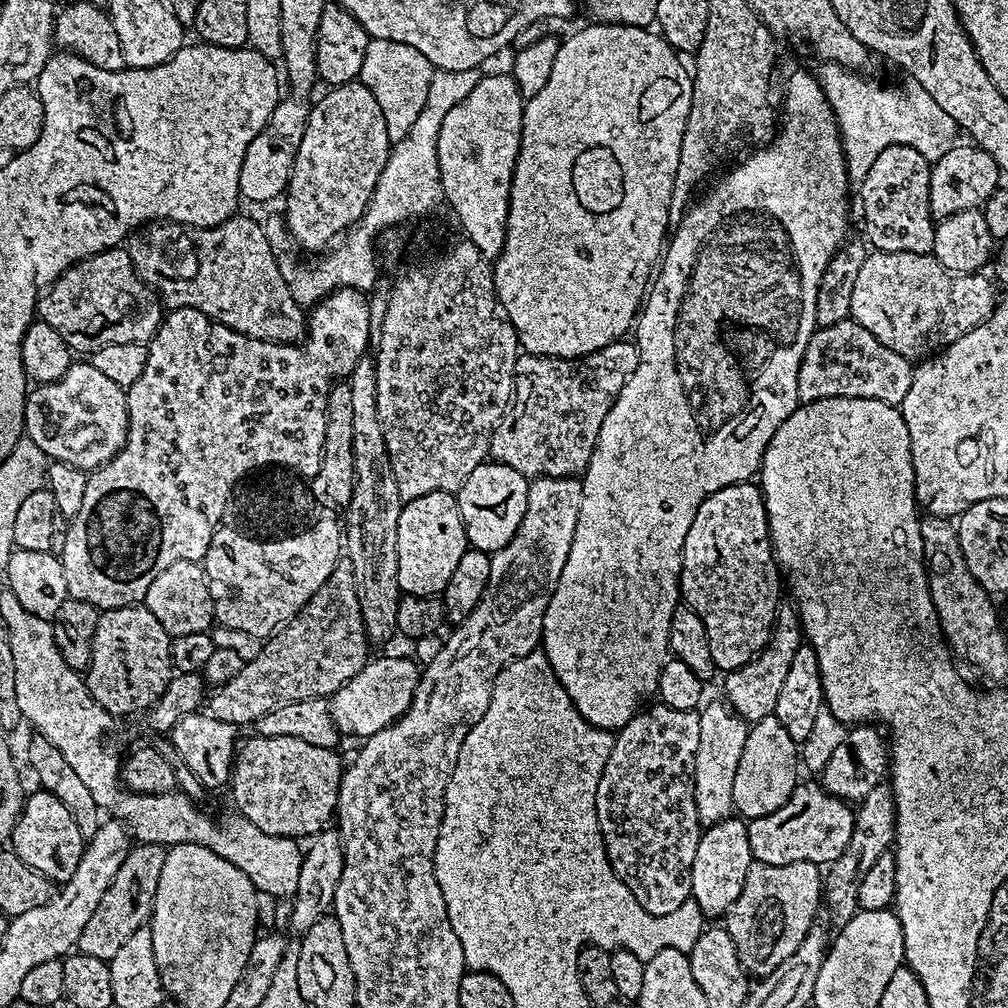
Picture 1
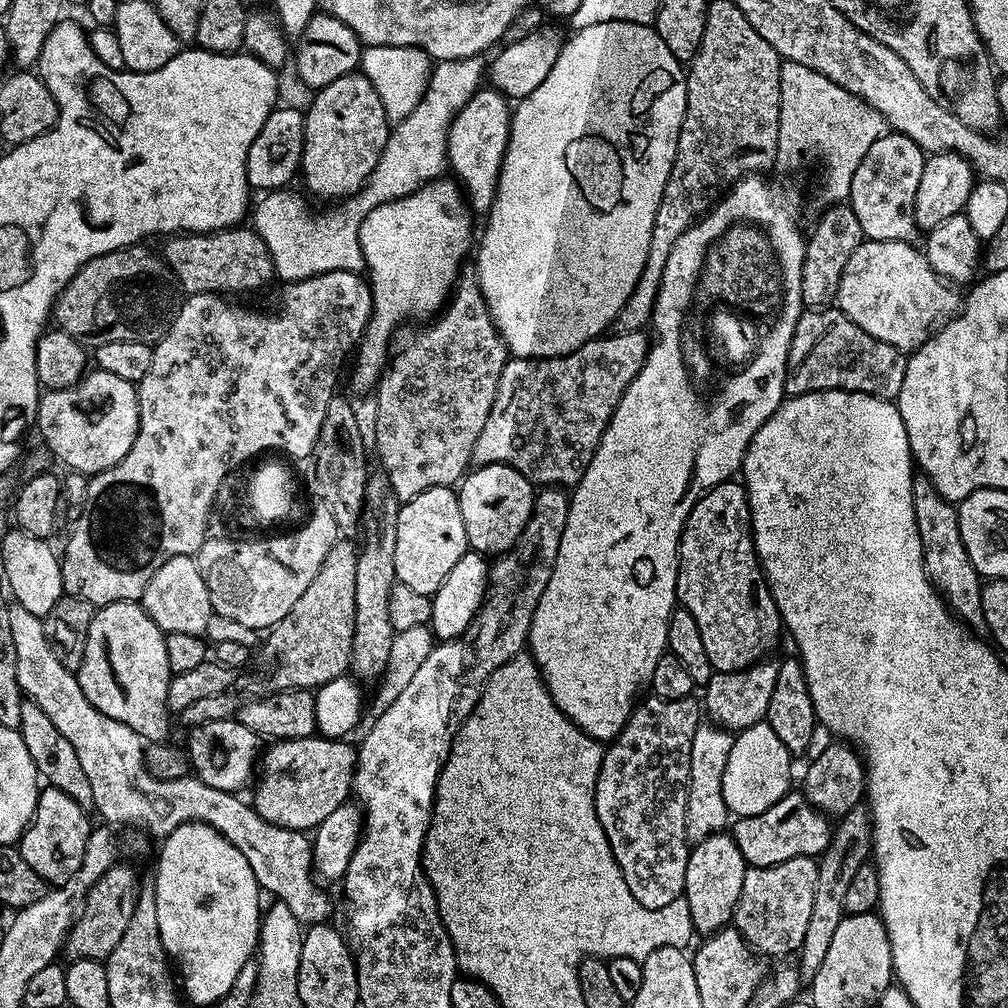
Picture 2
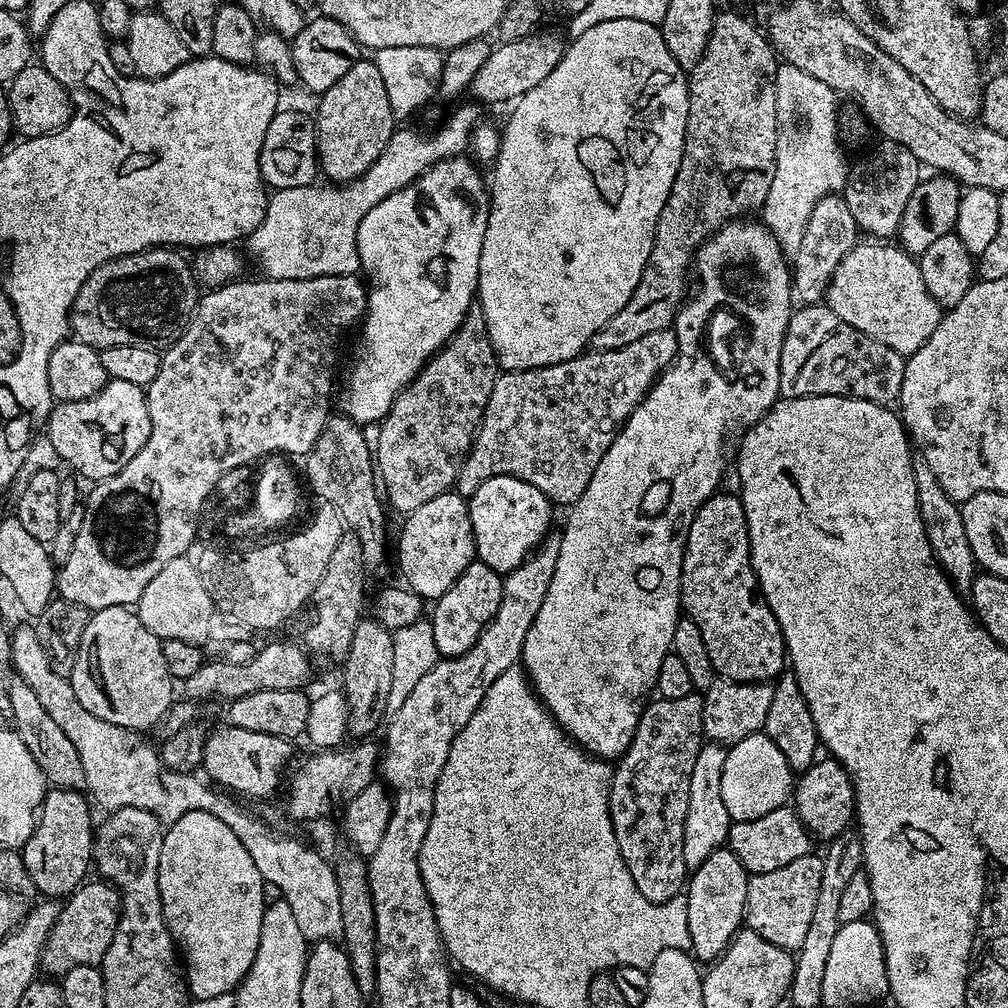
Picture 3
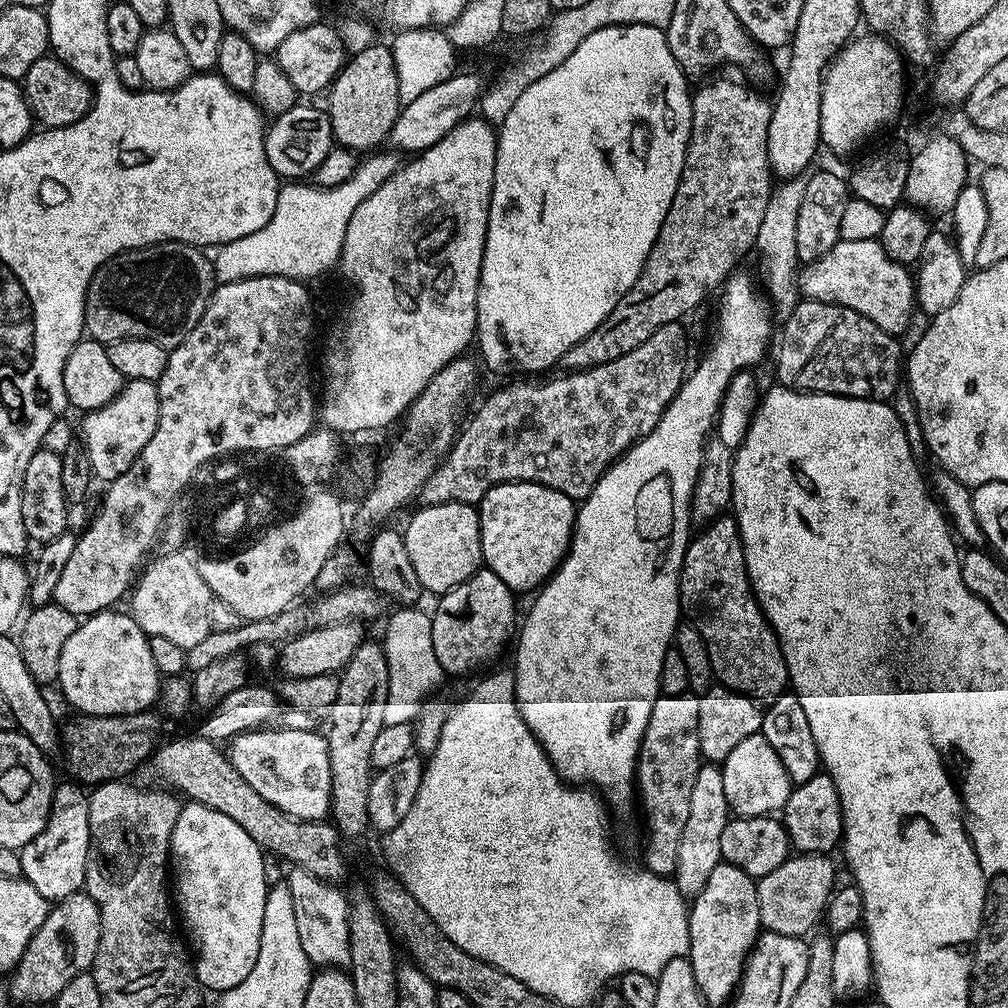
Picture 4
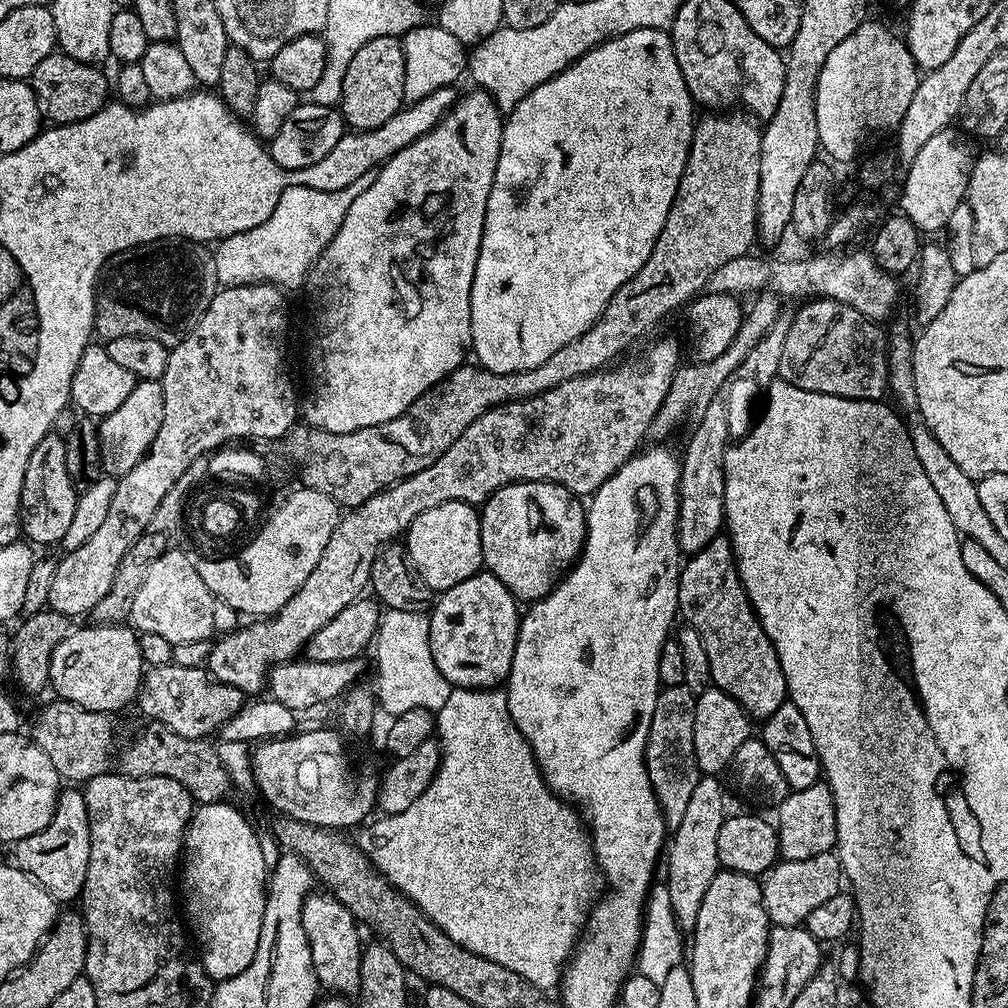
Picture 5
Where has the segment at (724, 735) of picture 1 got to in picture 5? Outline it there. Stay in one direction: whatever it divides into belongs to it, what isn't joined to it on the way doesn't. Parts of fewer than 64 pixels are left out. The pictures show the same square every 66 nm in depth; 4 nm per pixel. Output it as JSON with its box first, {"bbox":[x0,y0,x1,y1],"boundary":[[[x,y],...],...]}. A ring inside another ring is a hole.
{"bbox":[666,775,726,934],"boundary":[[[701,775],[698,786],[694,786],[694,795],[690,797],[686,815],[671,833],[670,843],[666,848],[666,864],[668,860],[666,891],[670,894],[670,906],[674,910],[676,925],[684,934],[691,933],[692,929],[696,927],[698,910],[702,907],[702,898],[706,898],[706,890],[710,886],[710,882],[714,882],[717,872],[721,871],[718,858],[718,830],[722,830],[726,809],[724,809],[724,788],[718,781],[716,776]]]}

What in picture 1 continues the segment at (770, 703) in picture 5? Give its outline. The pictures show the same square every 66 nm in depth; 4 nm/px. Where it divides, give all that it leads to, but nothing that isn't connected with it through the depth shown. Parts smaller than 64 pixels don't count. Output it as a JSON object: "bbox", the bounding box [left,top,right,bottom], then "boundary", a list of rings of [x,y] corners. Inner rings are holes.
{"bbox":[674,482,774,673],"boundary":[[[733,482],[712,488],[696,503],[684,537],[680,539],[674,592],[684,603],[681,604],[683,611],[689,612],[698,622],[706,638],[706,650],[710,650],[713,669],[721,673],[733,672],[746,666],[768,647],[768,619],[772,616],[774,585],[768,575],[756,505],[747,483]]]}

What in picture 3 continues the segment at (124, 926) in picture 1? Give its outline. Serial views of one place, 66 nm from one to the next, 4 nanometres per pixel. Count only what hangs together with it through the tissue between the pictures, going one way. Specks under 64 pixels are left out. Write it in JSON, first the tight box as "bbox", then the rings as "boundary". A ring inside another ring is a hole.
{"bbox":[40,878,120,978],"boundary":[[[92,878],[75,888],[63,901],[58,918],[46,938],[46,946],[40,955],[40,968],[49,977],[63,978],[74,966],[99,965],[114,938],[114,930],[120,921],[120,894],[111,884]]]}

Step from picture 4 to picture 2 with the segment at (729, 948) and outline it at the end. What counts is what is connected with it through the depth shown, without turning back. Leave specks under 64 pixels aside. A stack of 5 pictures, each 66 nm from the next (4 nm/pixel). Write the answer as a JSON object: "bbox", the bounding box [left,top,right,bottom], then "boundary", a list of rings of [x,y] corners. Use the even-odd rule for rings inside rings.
{"bbox":[682,835,746,933],"boundary":[[[731,835],[708,836],[689,851],[682,898],[690,906],[692,927],[697,933],[719,932],[735,917],[736,903],[742,894],[745,871],[746,865],[742,852],[738,850]]]}

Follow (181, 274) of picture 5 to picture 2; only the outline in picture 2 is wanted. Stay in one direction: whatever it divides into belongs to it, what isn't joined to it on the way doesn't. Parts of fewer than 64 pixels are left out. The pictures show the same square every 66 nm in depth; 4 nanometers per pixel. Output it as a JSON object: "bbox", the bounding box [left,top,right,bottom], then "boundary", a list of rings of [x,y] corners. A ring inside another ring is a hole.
{"bbox":[54,246,178,346],"boundary":[[[148,246],[119,248],[116,252],[102,254],[93,260],[85,260],[78,274],[60,291],[54,305],[54,324],[61,332],[70,334],[79,344],[95,346],[121,340],[155,345],[170,330],[178,311],[178,281],[171,268]]]}

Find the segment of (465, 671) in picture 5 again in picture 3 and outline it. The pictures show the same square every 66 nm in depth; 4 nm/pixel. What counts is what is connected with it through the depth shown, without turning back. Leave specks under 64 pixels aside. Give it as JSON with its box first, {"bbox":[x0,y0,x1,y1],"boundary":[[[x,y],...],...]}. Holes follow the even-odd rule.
{"bbox":[430,562,502,657],"boundary":[[[473,562],[466,566],[464,573],[452,583],[446,594],[435,600],[431,605],[430,621],[434,646],[441,657],[461,656],[472,648],[480,631],[492,620],[492,615],[500,605],[502,586],[501,573],[485,564]]]}

